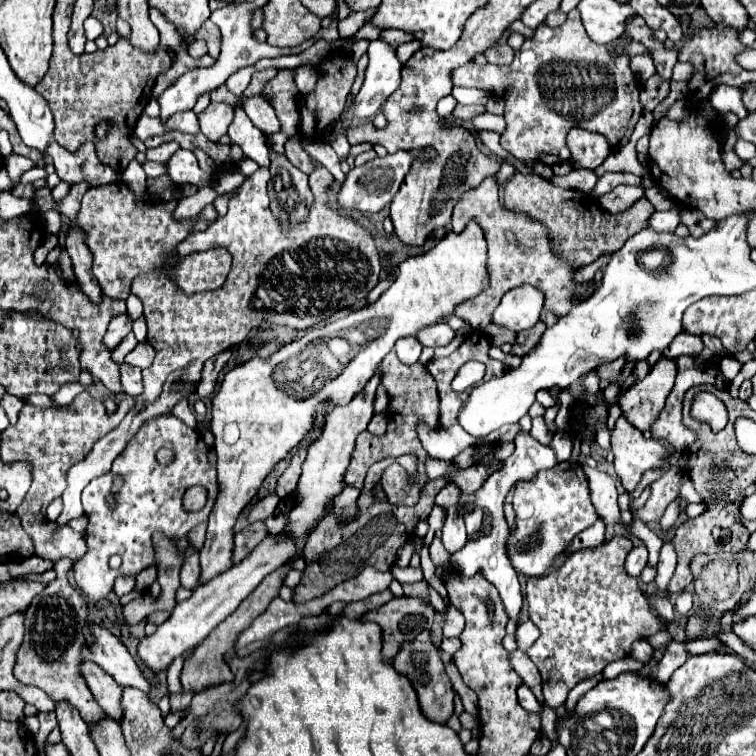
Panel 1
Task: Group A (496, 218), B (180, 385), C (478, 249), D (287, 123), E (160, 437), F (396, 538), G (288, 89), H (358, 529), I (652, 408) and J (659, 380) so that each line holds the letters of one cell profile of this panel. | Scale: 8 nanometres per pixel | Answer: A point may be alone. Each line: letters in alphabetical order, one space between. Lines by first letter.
A
B
C
D G
E
F H
I J

